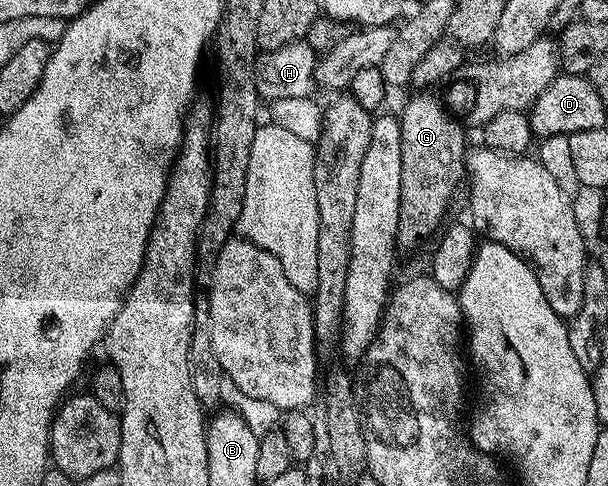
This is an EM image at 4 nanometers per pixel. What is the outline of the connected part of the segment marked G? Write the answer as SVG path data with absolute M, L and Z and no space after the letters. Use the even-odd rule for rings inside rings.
M412 93L412 98L403 106L403 114L398 115L401 124L401 208L397 246L400 251L421 245L439 225L438 230L444 225L443 217L451 206L451 197L459 181L465 178L469 153L467 138L446 105L431 94L434 93Z

